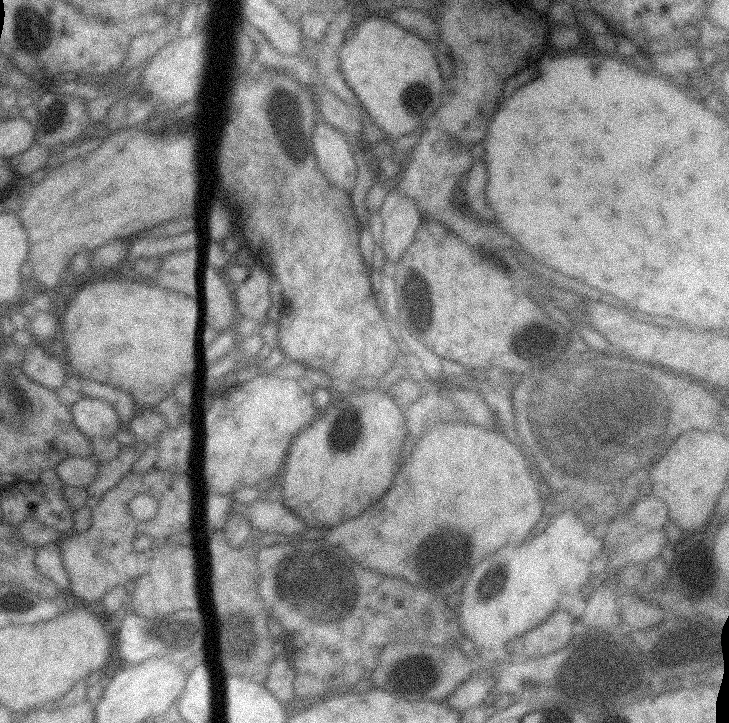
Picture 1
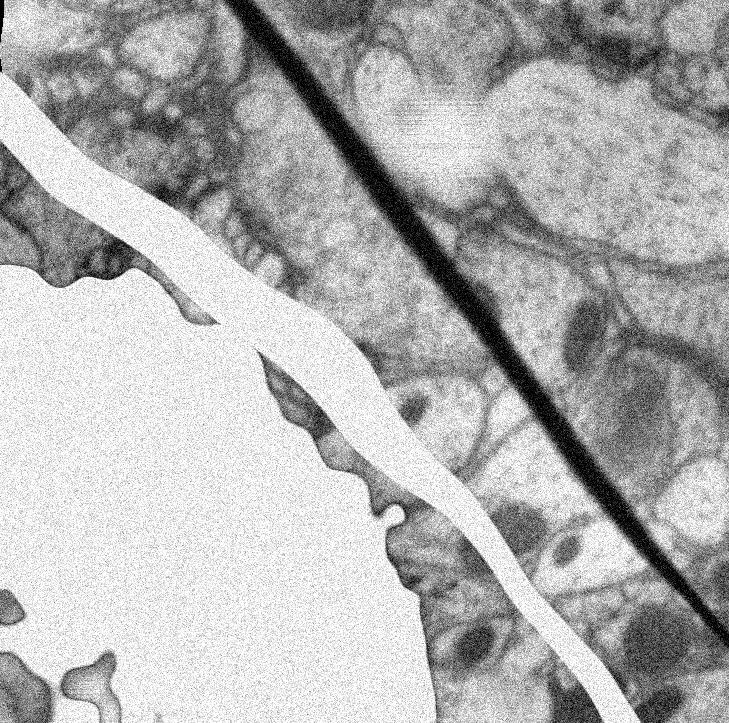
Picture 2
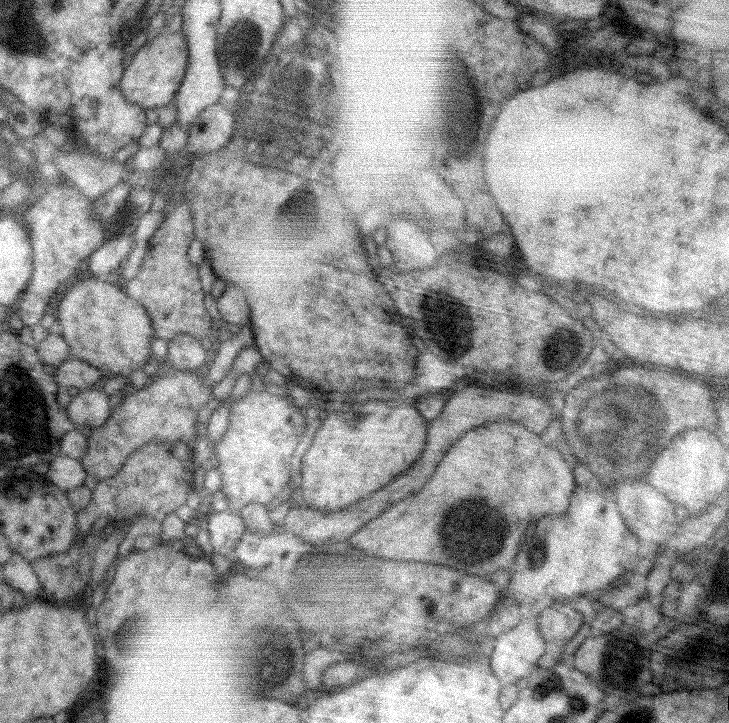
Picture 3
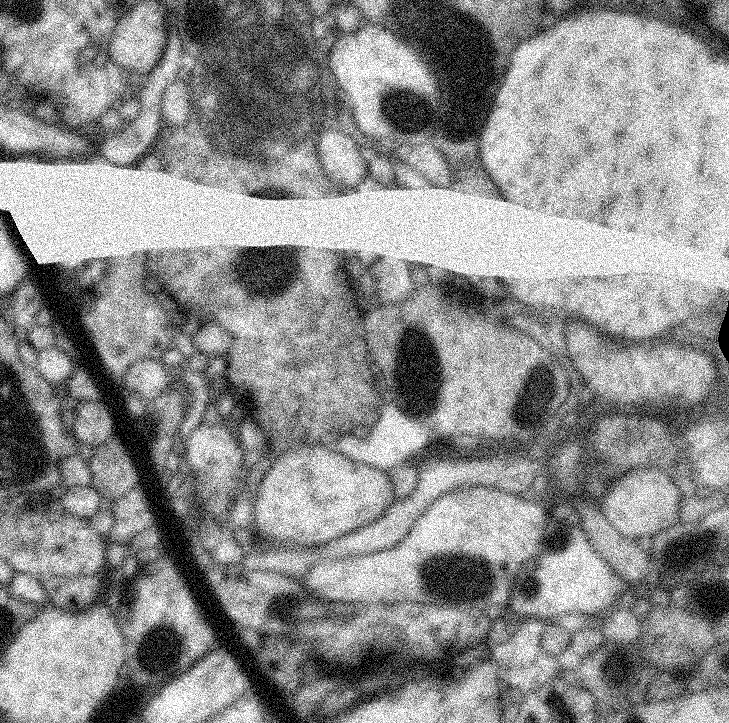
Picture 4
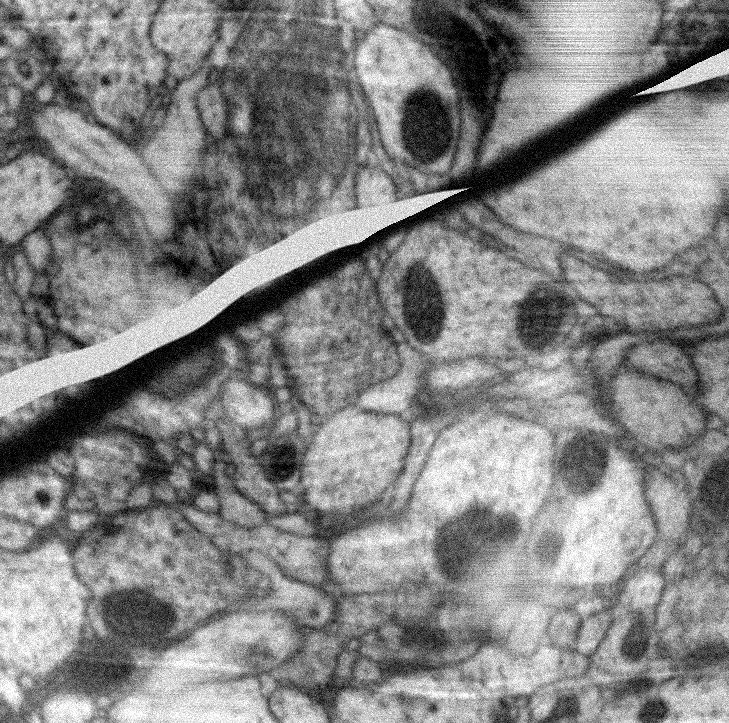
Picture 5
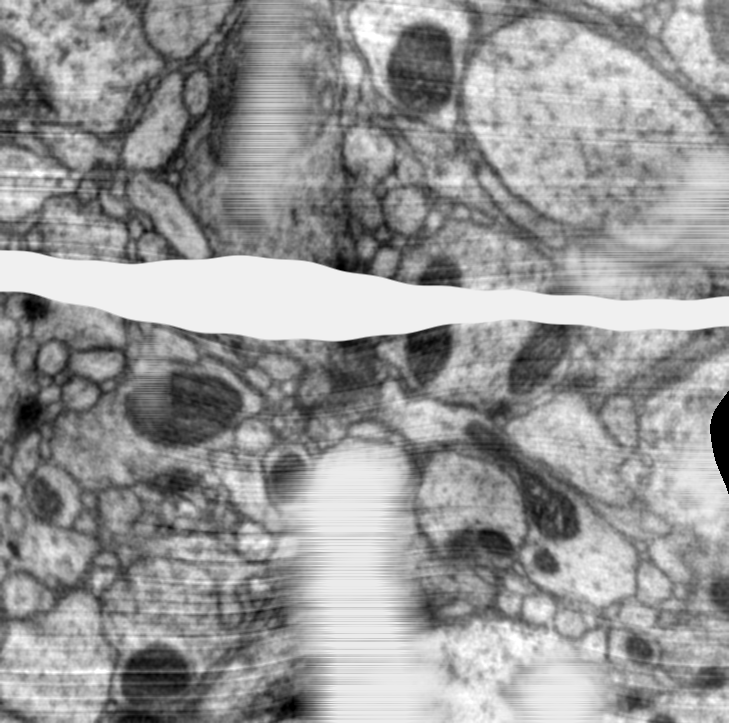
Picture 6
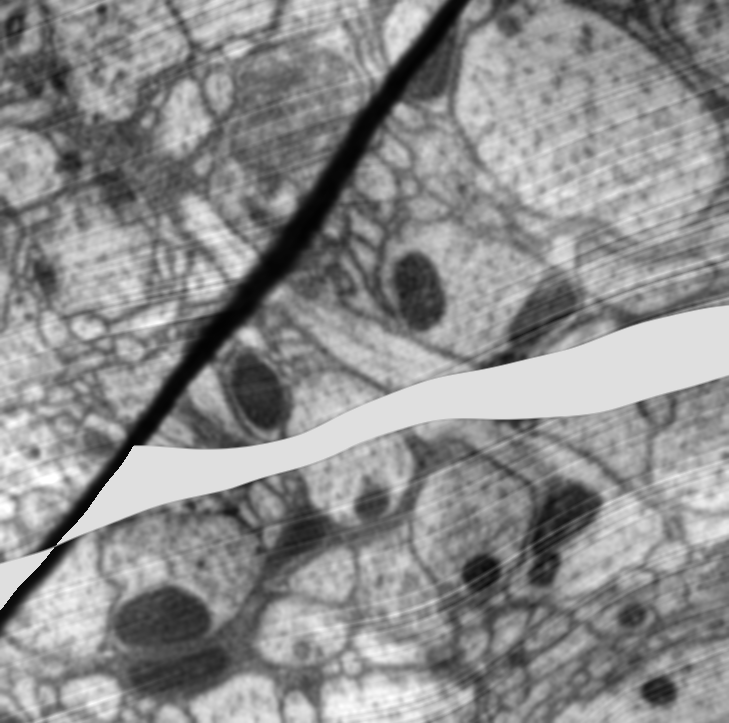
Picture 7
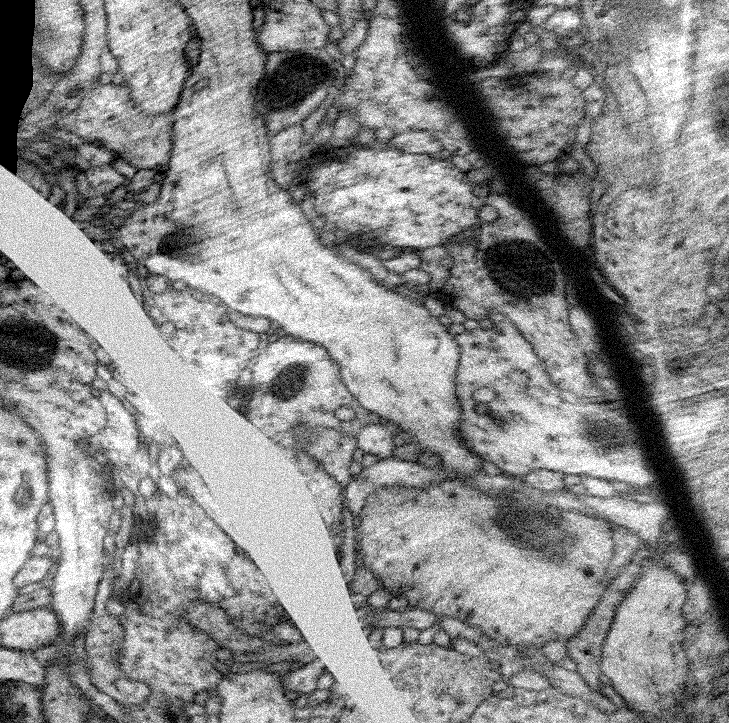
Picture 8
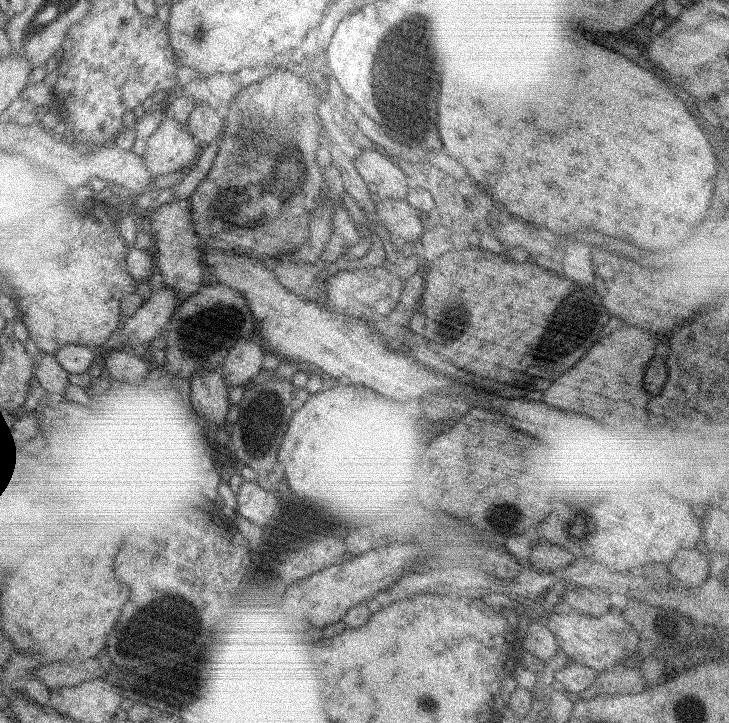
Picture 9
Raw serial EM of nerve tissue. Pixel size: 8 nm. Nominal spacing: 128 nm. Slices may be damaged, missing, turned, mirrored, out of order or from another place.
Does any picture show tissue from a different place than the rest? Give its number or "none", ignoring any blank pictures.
8

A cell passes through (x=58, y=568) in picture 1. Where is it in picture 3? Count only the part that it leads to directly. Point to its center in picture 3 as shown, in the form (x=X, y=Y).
(x=20, y=574)

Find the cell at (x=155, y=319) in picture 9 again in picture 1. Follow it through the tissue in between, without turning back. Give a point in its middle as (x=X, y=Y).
(x=43, y=367)

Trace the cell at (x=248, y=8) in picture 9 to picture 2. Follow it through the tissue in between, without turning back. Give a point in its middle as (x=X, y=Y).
(x=163, y=47)

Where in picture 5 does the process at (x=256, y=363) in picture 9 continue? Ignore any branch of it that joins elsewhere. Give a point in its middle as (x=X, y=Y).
(x=248, y=407)

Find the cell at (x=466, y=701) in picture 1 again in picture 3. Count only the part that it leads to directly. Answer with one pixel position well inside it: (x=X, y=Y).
(x=516, y=654)

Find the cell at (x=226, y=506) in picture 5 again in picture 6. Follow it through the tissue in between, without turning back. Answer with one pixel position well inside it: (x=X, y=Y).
(x=253, y=543)

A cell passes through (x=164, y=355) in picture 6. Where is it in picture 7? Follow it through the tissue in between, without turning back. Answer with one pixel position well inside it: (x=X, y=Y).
(x=207, y=284)

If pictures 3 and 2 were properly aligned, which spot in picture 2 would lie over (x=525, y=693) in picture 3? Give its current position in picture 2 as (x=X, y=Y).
(x=537, y=685)

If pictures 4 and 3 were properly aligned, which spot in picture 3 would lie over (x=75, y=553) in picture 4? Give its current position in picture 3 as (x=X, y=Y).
(x=61, y=531)

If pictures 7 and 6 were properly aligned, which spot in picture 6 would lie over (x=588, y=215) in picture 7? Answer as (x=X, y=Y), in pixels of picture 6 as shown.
(x=592, y=212)

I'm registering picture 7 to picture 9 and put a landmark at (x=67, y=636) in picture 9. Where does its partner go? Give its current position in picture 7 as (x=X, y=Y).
(x=70, y=618)

